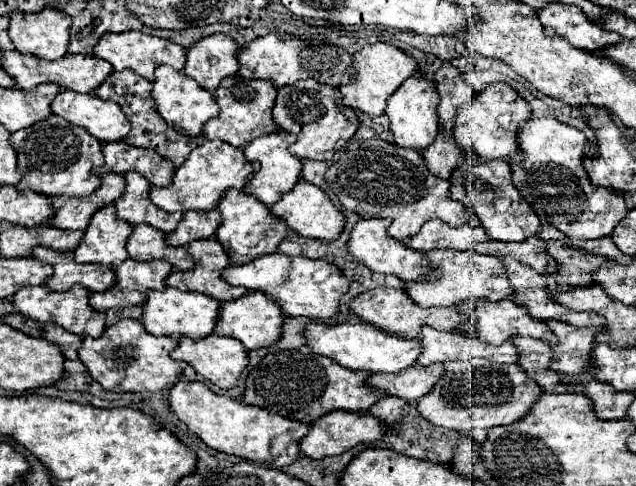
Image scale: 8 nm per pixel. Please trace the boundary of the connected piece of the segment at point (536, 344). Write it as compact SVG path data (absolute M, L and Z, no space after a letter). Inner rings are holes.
M512 337L514 347L520 353L518 365L522 365L524 373L534 379L544 391L552 393L566 393L564 385L560 383L558 375L548 369L548 363L552 361L552 349L548 343L540 339L530 339L530 337Z

